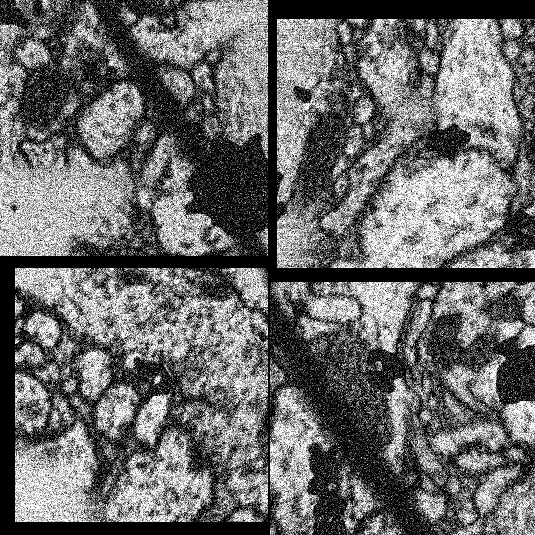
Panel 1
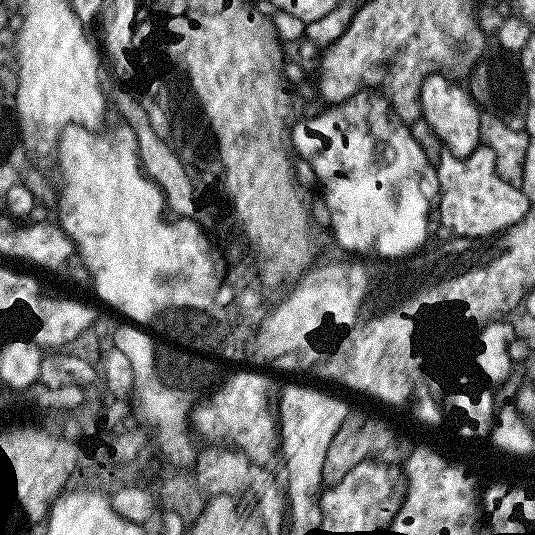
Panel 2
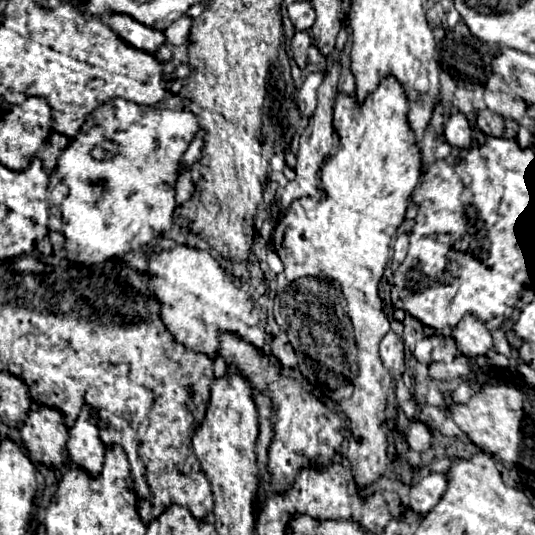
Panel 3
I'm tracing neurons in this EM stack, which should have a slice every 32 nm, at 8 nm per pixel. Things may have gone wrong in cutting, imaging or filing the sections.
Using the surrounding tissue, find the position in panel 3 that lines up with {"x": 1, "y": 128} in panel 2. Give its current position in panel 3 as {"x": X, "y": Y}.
{"x": 454, "y": 56}

